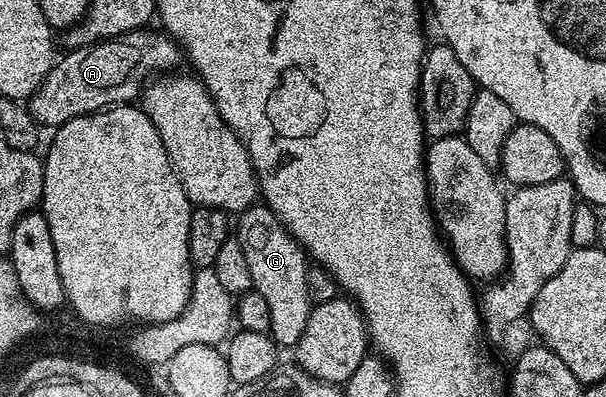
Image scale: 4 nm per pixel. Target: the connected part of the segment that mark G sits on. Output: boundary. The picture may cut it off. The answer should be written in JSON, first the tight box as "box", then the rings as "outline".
{"box":[237,204,313,348],"outline":[[[265,204],[250,206],[238,218],[237,237],[249,263],[249,276],[253,276],[254,293],[265,296],[265,304],[269,304],[269,333],[280,347],[294,348],[305,332],[313,305],[307,283],[307,252]]]}

